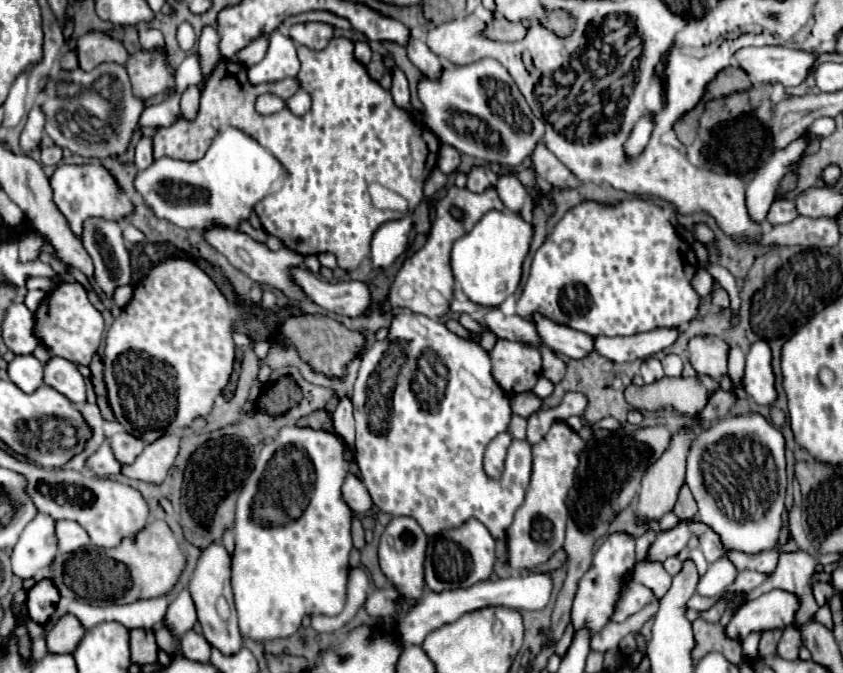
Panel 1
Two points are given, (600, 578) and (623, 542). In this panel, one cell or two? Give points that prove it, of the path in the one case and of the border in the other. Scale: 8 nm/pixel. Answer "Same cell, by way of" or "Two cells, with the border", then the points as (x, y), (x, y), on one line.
Same cell, by way of (612, 565)

